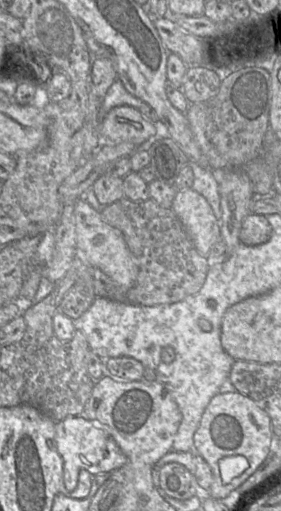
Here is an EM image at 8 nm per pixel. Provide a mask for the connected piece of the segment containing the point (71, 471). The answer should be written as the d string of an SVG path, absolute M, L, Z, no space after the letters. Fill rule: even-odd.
M80 415L69 416L55 422L55 446L64 463L63 481L68 491L73 491L77 487L81 469L85 469L95 476L111 473L127 462L126 455L121 451L108 430Z

